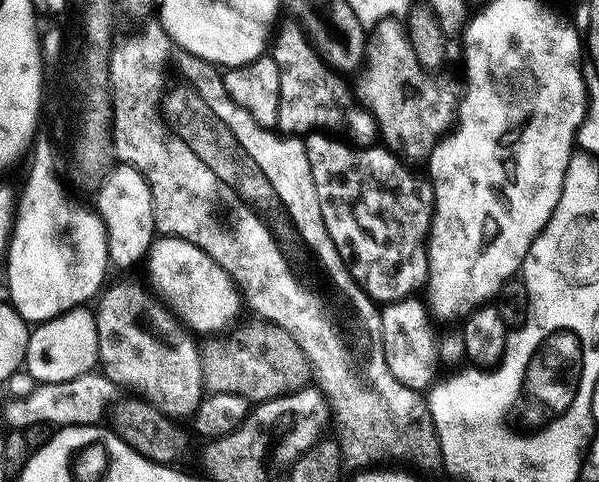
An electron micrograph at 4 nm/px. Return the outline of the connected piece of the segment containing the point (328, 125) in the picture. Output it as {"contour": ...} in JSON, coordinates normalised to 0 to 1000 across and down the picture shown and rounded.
{"contour":[[[481,39],[471,52],[459,62],[451,85],[451,116],[467,143],[467,203],[461,249],[466,274],[474,280],[513,280],[523,272],[546,272],[554,280],[568,280],[576,268],[586,299],[596,305],[626,303],[631,293],[628,249],[598,216],[589,187],[586,193],[574,178],[576,162],[529,110],[514,71],[492,41]]]}

